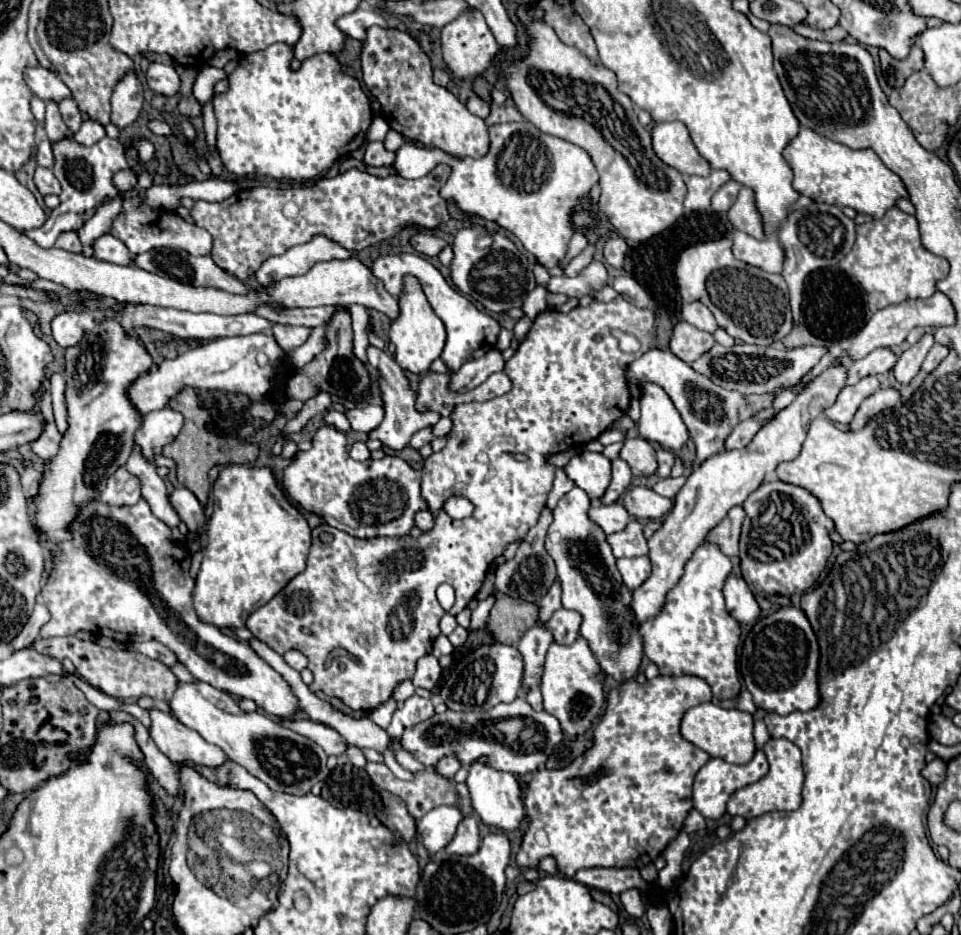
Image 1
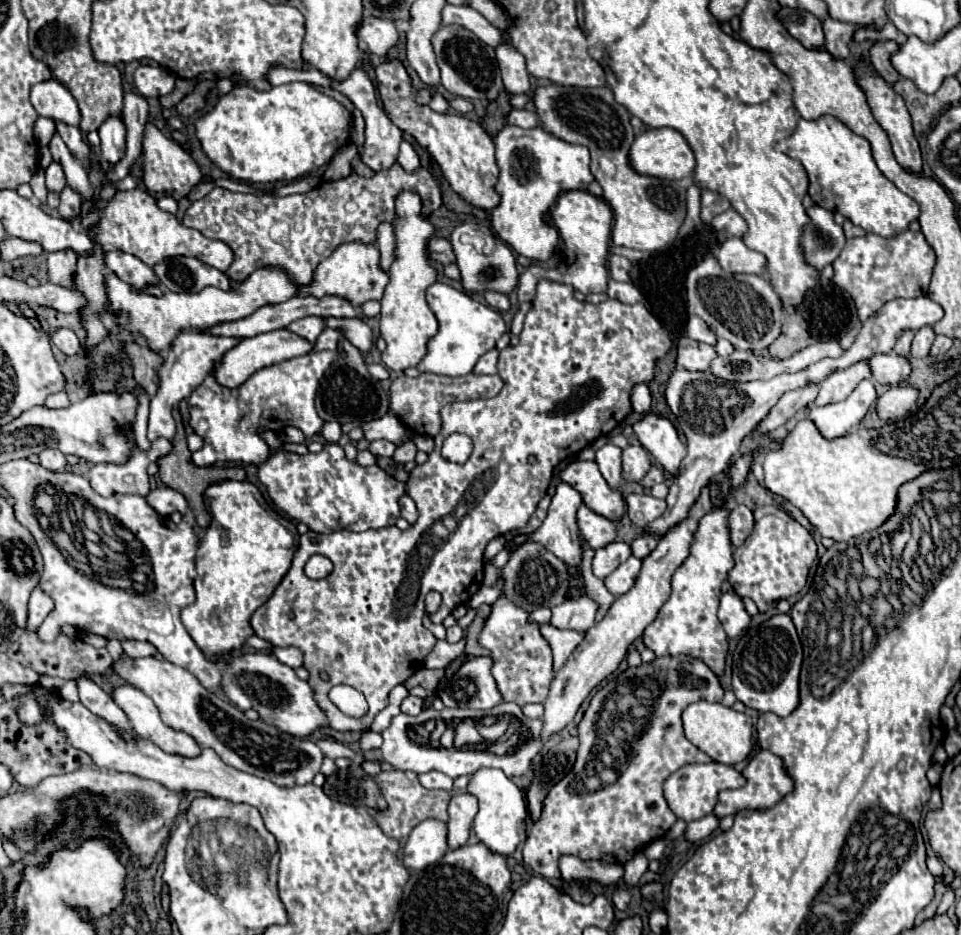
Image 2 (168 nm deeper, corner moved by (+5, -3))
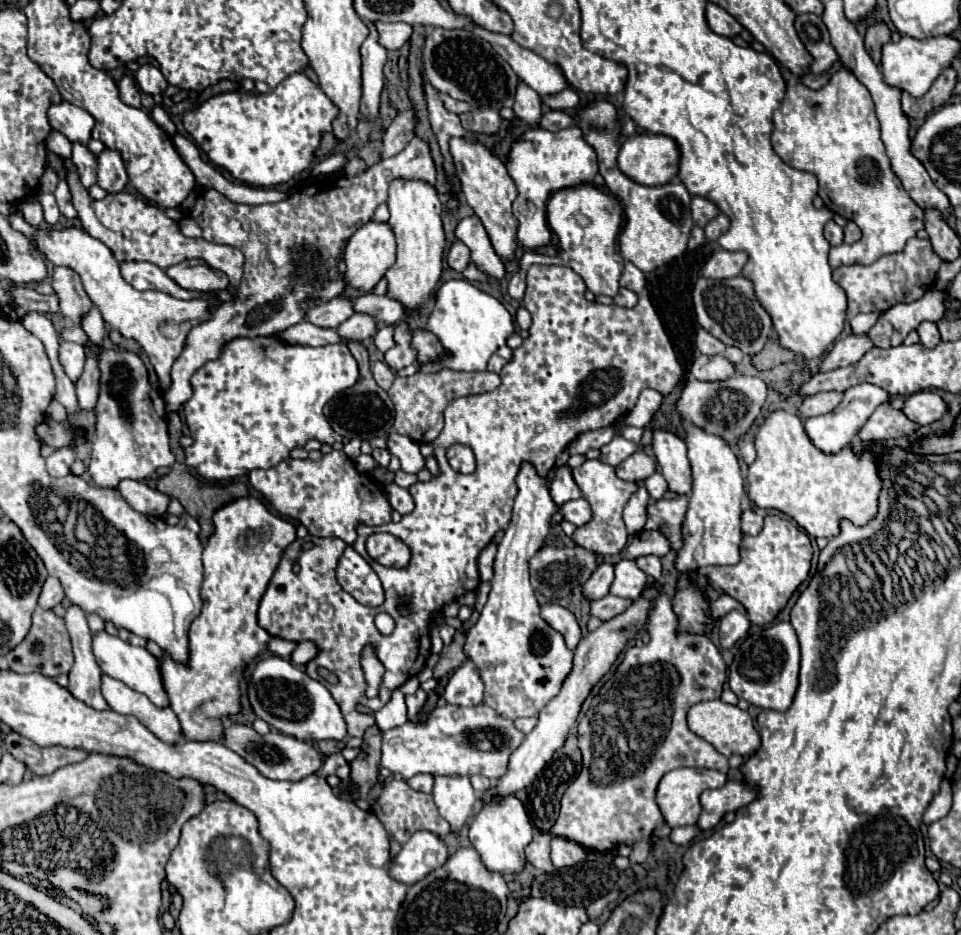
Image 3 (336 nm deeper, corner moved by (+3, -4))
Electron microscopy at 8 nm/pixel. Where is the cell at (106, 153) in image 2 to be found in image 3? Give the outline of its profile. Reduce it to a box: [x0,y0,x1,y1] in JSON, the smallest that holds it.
[98,148,128,194]

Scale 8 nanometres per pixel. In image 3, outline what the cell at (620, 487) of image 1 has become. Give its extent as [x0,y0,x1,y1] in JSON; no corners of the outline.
[600,436,638,466]

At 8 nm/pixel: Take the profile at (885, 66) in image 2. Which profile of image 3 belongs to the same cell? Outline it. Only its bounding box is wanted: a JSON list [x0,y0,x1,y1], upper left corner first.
[864,22,890,66]

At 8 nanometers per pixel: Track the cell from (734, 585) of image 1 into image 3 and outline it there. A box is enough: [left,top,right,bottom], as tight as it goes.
[718,610,750,648]

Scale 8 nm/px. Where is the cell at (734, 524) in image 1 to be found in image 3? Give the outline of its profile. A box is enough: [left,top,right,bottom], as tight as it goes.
[742,510,762,536]

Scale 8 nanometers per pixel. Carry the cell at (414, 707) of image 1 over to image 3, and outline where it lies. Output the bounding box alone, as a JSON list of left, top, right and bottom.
[406,688,426,720]

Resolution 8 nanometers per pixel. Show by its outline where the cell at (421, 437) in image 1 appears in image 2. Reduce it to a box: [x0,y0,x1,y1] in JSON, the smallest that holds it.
[392,441,416,465]

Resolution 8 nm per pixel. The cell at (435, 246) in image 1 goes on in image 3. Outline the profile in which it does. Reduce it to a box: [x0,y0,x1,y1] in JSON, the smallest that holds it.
[446,242,470,272]

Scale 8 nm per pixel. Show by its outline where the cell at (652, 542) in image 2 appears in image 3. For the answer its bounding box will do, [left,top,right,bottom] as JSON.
[636,556,662,580]

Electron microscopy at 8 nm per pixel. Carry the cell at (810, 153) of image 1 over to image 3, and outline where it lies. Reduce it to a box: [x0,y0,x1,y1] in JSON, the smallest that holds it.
[772,68,924,270]

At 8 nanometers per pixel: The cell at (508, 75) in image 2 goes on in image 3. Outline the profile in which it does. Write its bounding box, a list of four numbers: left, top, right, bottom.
[514,80,542,126]

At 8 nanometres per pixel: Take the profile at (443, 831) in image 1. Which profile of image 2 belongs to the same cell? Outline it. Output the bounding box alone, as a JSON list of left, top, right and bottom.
[402,819,448,869]

